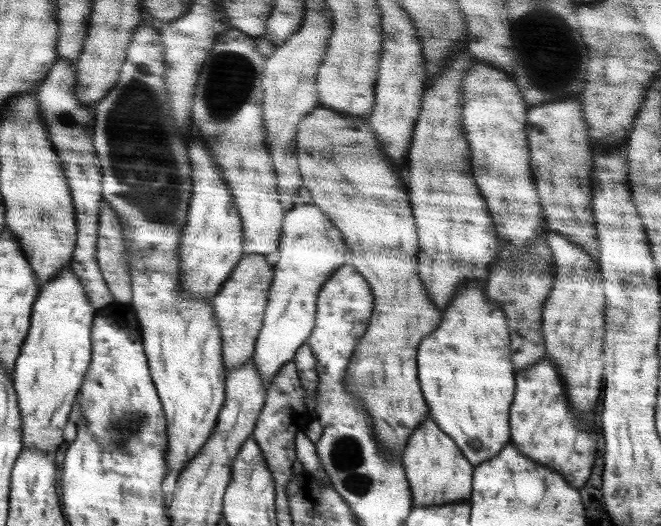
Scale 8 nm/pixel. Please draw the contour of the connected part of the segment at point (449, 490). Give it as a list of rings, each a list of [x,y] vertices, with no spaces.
[[[429,414],[426,420],[414,434],[402,452],[402,464],[405,465],[406,479],[409,480],[413,492],[414,504],[445,505],[471,499],[473,492],[474,465],[466,458],[457,441],[453,439]]]

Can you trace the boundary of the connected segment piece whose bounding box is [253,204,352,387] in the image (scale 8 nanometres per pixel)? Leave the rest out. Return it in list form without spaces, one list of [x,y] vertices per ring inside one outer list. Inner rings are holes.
[[[298,206],[290,208],[286,212],[284,220],[284,231],[281,236],[281,244],[277,248],[280,258],[274,266],[274,279],[272,287],[269,289],[268,307],[265,309],[264,326],[257,336],[256,350],[253,352],[254,363],[261,374],[262,383],[268,387],[272,379],[276,377],[286,363],[293,360],[294,355],[302,346],[306,346],[306,341],[313,334],[317,318],[317,296],[326,281],[335,273],[336,268],[346,264],[352,256],[351,248],[344,242],[342,232],[338,232],[338,227],[332,224],[330,216],[326,212],[318,212],[316,206]]]

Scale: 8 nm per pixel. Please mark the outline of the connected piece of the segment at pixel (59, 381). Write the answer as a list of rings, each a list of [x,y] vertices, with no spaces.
[[[68,265],[60,271],[56,279],[44,287],[37,303],[34,305],[33,327],[30,336],[24,343],[22,354],[16,365],[14,385],[17,386],[18,395],[21,396],[22,414],[24,421],[25,447],[38,447],[51,454],[57,452],[64,444],[64,432],[66,424],[74,412],[74,408],[81,396],[86,374],[93,364],[94,324],[100,310],[94,307],[92,299],[80,279],[80,275],[74,271],[72,265]]]

